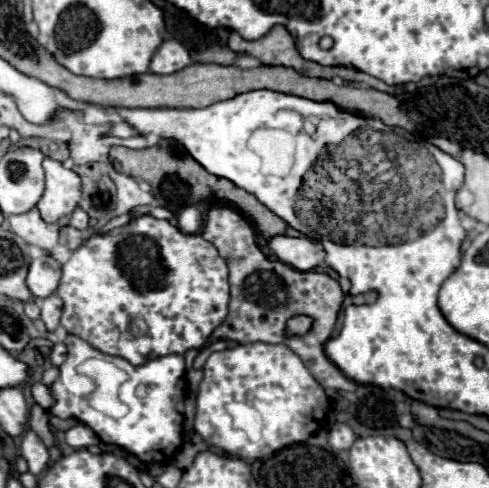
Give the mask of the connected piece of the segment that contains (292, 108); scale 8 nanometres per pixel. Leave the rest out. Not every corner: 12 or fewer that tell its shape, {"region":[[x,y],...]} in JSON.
{"region":[[272,90],[110,108],[288,226],[324,146],[380,120]]}

